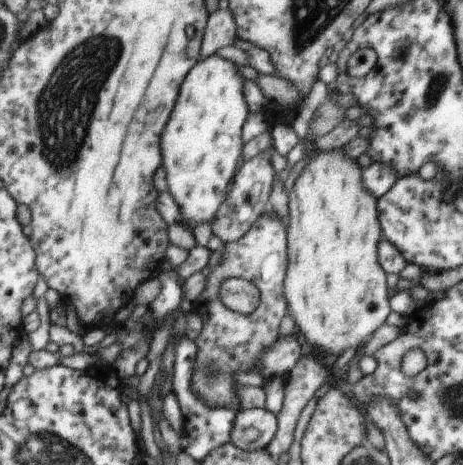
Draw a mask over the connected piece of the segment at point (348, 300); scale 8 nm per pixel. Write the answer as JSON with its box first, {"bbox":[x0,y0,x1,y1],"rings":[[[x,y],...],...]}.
{"bbox":[284,148,389,355],"rings":[[[343,148],[315,150],[313,158],[295,180],[288,193],[289,208],[289,279],[284,279],[284,291],[289,291],[289,311],[297,321],[295,327],[313,343],[321,355],[342,354],[348,347],[359,347],[379,329],[389,315],[389,289],[385,270],[377,261],[377,243],[381,227],[377,217],[378,201],[362,182],[363,169]]]}

